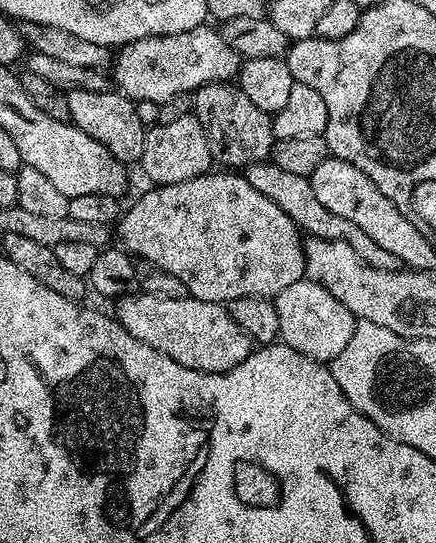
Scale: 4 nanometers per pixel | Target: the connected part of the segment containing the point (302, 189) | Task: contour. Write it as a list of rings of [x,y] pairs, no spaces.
[[[272,161],[253,163],[244,168],[243,174],[247,181],[251,181],[251,185],[255,189],[259,189],[259,193],[263,193],[265,197],[271,197],[271,201],[275,201],[306,236],[327,241],[347,241],[347,245],[351,245],[351,249],[355,249],[357,257],[367,265],[371,265],[371,269],[402,270],[403,264],[399,257],[395,257],[395,253],[391,253],[375,241],[371,241],[371,236],[363,233],[363,229],[359,229],[359,225],[347,221],[347,217],[338,217],[336,213],[331,213],[331,209],[326,209],[315,198],[315,189],[311,189],[309,176],[279,169],[279,165],[275,165]]]

